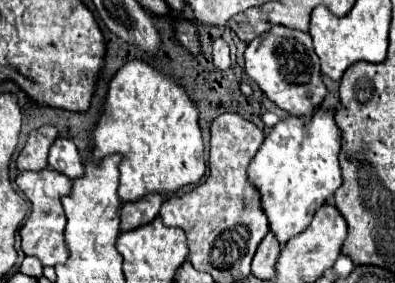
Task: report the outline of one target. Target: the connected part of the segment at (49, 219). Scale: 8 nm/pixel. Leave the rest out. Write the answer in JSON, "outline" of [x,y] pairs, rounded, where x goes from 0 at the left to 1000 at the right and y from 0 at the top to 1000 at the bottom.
{"outline":[[[111,597],[111,604],[96,604],[96,611],[61,604],[61,611],[46,618],[41,654],[51,661],[51,675],[66,689],[66,703],[81,724],[71,774],[51,802],[56,887],[66,901],[96,908],[111,943],[116,936],[137,943],[147,929],[162,929],[172,915],[172,873],[167,873],[167,852],[162,852],[167,767],[162,767],[152,703],[182,675],[182,633],[172,633],[167,618],[152,618],[147,604],[132,604],[132,597]]]}

